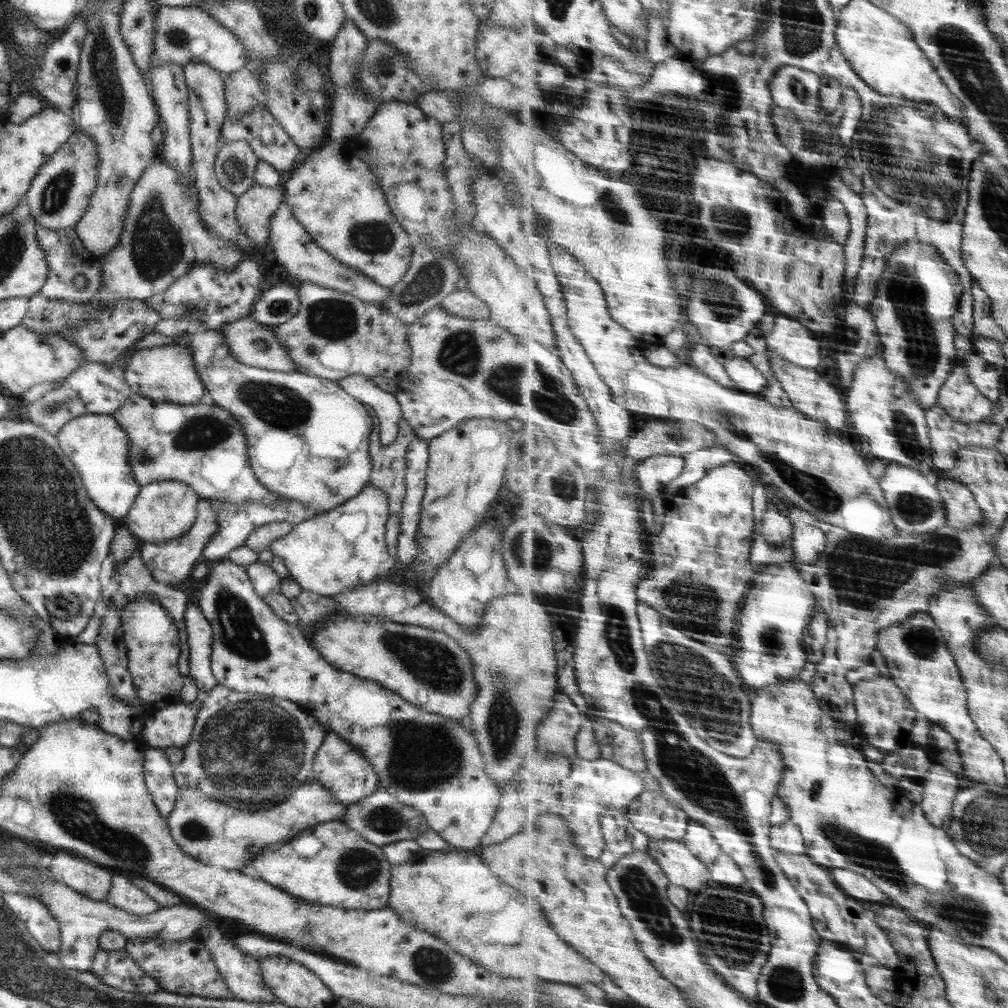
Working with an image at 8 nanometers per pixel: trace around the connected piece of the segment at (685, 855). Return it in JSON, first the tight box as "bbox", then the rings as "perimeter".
{"bbox":[648,838,713,891],"perimeter":[[[653,838],[653,844],[648,852],[659,860],[672,883],[692,891],[700,890],[713,880],[710,866],[695,856],[684,840],[668,841]]]}

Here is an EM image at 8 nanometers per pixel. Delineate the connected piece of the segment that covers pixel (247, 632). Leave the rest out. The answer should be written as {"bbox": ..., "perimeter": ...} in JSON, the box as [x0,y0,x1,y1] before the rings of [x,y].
{"bbox":[199,560,500,852],"perimeter":[[[223,560],[220,564],[214,564],[212,570],[208,570],[208,575],[205,577],[204,587],[200,590],[199,605],[201,606],[202,613],[208,621],[210,621],[210,627],[214,632],[214,642],[212,642],[212,652],[210,656],[211,660],[211,671],[216,680],[216,683],[224,685],[230,690],[238,692],[251,692],[258,693],[259,695],[268,695],[283,699],[288,699],[295,702],[303,711],[315,717],[320,721],[320,724],[328,732],[334,732],[347,740],[348,743],[353,744],[364,756],[366,760],[369,760],[376,772],[376,776],[379,778],[379,784],[381,788],[384,788],[386,792],[390,792],[394,798],[398,798],[400,804],[406,804],[414,810],[418,810],[424,818],[426,818],[428,826],[434,832],[437,832],[442,839],[449,842],[449,844],[455,850],[461,850],[464,852],[471,852],[480,848],[480,838],[488,832],[490,825],[494,821],[494,817],[499,806],[500,800],[500,787],[496,785],[496,782],[486,774],[484,768],[484,761],[480,754],[480,747],[476,743],[474,735],[466,730],[464,726],[458,720],[450,720],[446,716],[438,716],[432,712],[426,712],[426,709],[412,706],[410,702],[406,702],[402,696],[388,690],[385,686],[377,684],[372,680],[361,679],[356,676],[353,672],[347,673],[338,670],[330,663],[324,660],[324,657],[310,644],[310,640],[305,636],[304,632],[301,631],[301,627],[290,624],[281,617],[276,615],[274,611],[263,601],[263,598],[258,596],[258,593],[252,586],[252,581],[248,577],[248,573],[245,566],[238,566],[238,564],[232,563],[232,561]]]}

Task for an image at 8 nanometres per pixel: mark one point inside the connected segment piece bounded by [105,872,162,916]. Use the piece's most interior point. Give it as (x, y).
(123, 895)

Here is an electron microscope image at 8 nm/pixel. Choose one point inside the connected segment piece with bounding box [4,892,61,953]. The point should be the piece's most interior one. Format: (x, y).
(36, 917)

